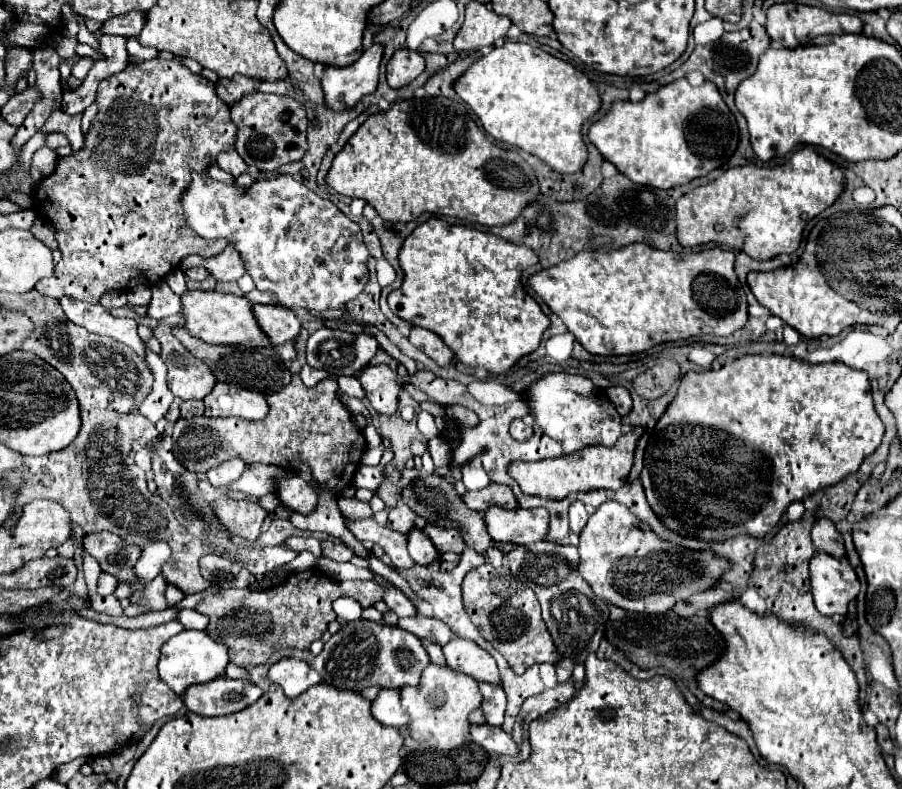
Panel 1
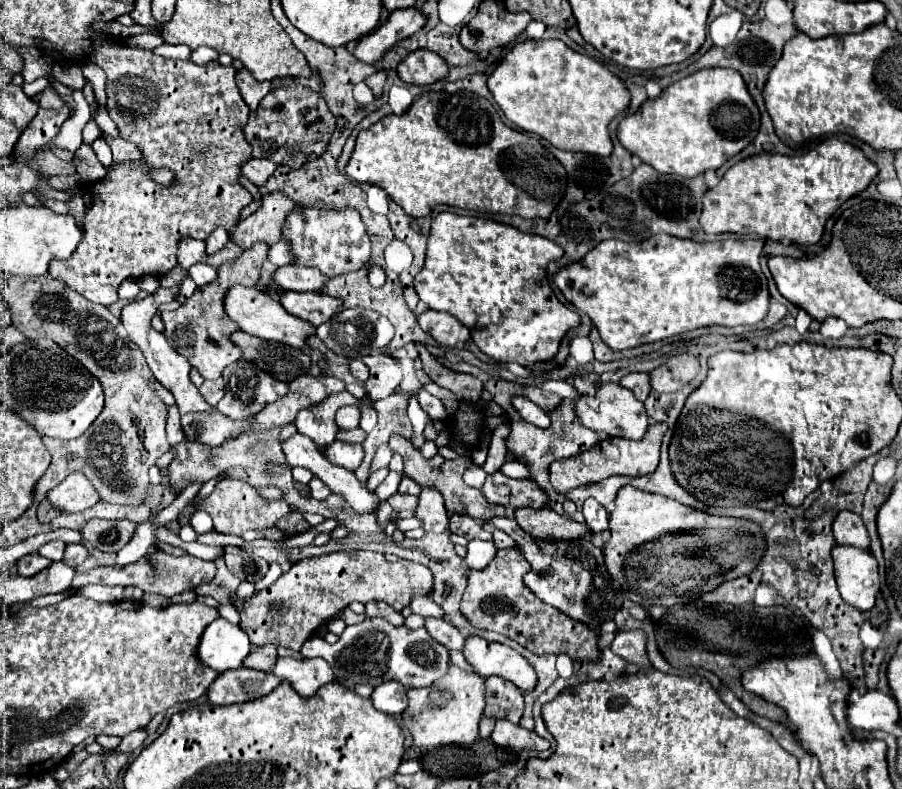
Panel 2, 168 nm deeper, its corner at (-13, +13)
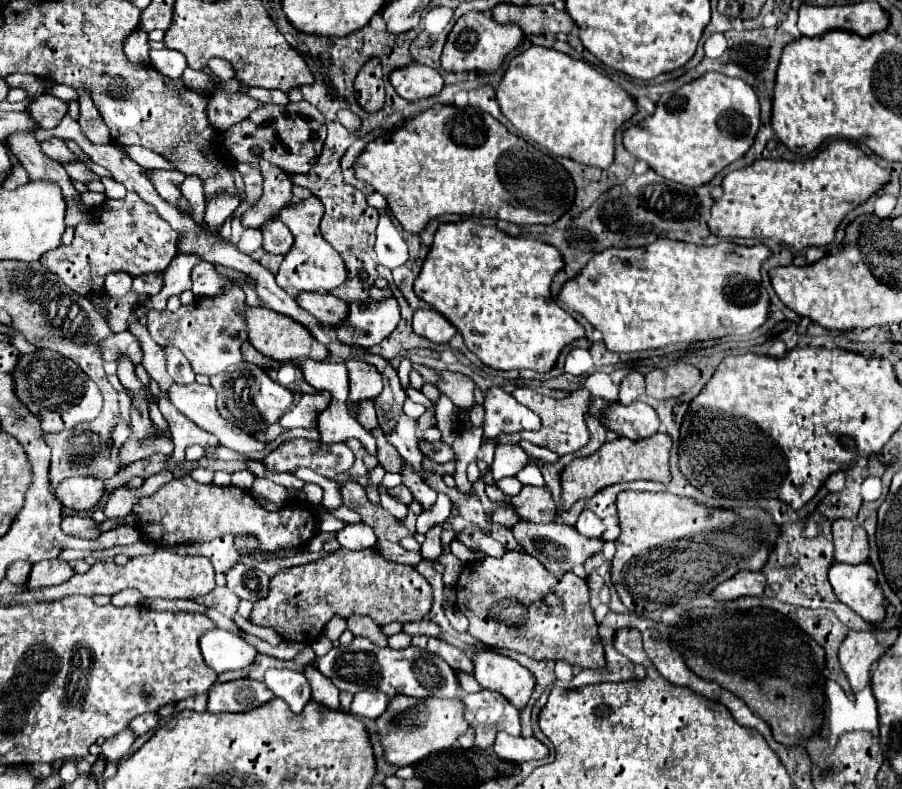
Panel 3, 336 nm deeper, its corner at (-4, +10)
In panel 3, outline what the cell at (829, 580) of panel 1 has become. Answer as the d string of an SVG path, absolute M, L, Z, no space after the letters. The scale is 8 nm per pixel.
M835 561L829 567L829 581L837 599L867 623L879 623L885 617L885 597L877 585L877 571L871 563L843 565Z

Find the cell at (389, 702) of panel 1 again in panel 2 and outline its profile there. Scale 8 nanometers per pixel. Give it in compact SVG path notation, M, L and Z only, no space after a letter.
M394 680L390 684L380 684L378 688L374 688L370 700L378 712L384 712L390 716L402 714L408 704L406 688L402 688L402 684L394 684Z

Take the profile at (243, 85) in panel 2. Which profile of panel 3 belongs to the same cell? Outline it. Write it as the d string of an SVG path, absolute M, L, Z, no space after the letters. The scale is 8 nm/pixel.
M215 89L213 97L209 101L209 121L219 129L225 131L231 125L239 123L241 119L249 117L253 109L257 109L261 103L247 95L245 91L235 91L229 93L225 89Z

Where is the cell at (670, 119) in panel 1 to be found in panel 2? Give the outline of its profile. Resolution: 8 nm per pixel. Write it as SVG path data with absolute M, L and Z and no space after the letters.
M708 68L680 82L674 82L656 100L646 100L636 114L630 114L620 122L618 140L622 140L622 146L626 150L640 156L658 172L694 178L706 170L720 168L726 160L730 160L748 144L752 144L758 134L758 128L760 112L748 92L742 74L734 72L732 68Z

